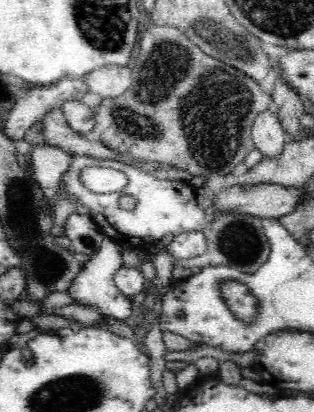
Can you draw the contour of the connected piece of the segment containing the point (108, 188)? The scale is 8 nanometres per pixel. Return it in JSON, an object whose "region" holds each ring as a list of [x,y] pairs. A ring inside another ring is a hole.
{"region":[[[96,165],[83,168],[81,181],[83,181],[85,187],[96,193],[121,192],[125,185],[129,183],[128,177],[121,170],[97,167]]]}

